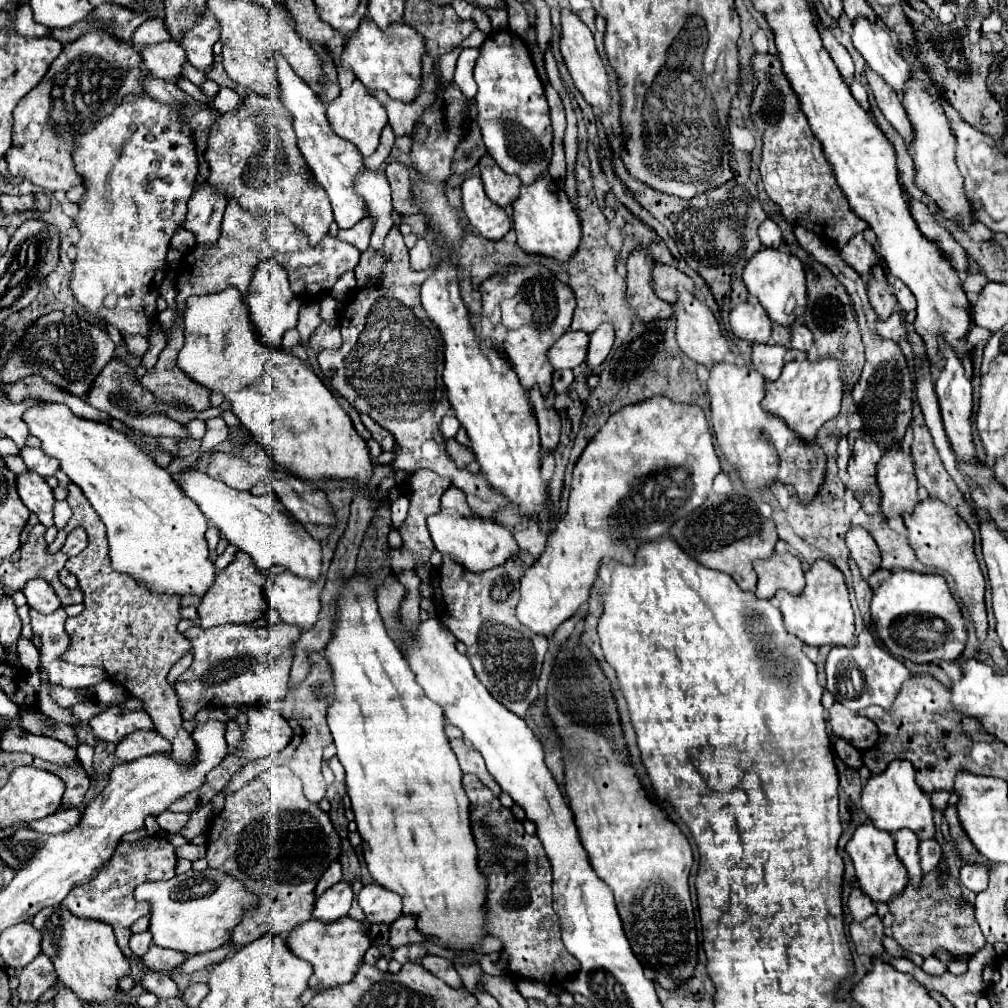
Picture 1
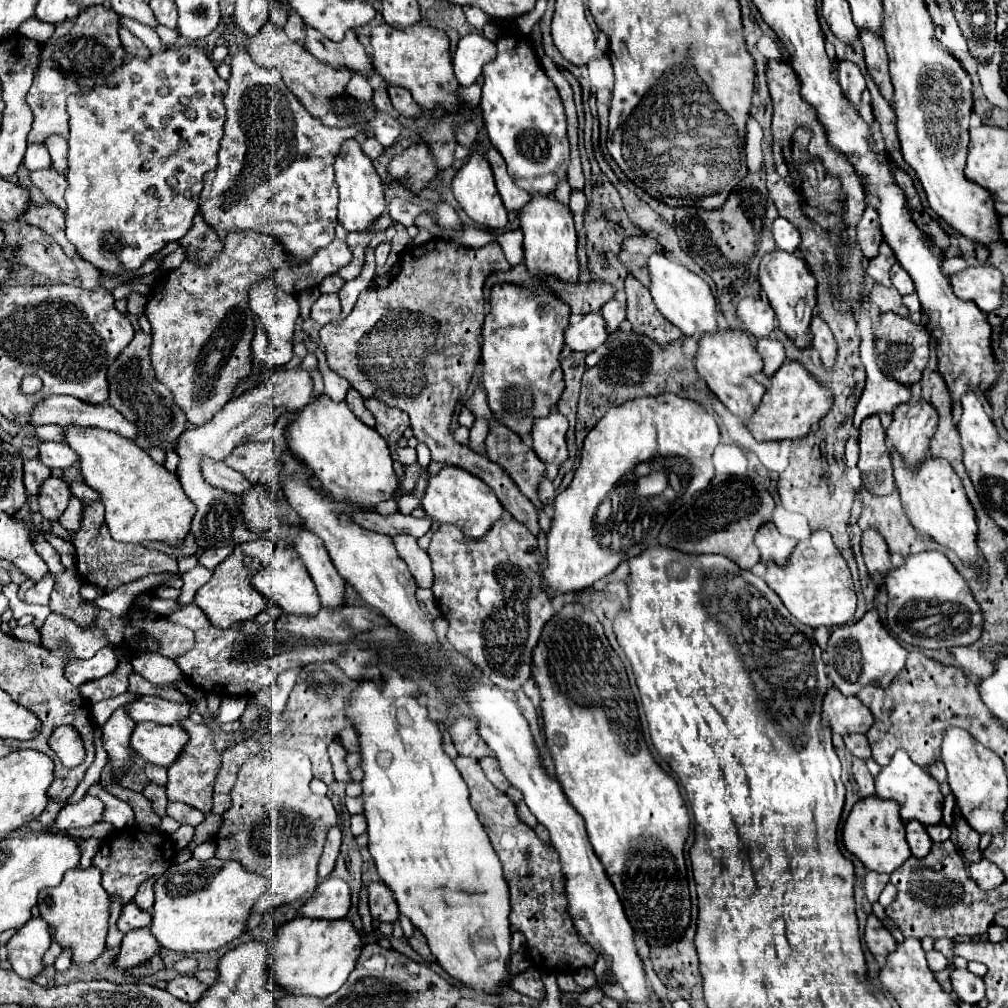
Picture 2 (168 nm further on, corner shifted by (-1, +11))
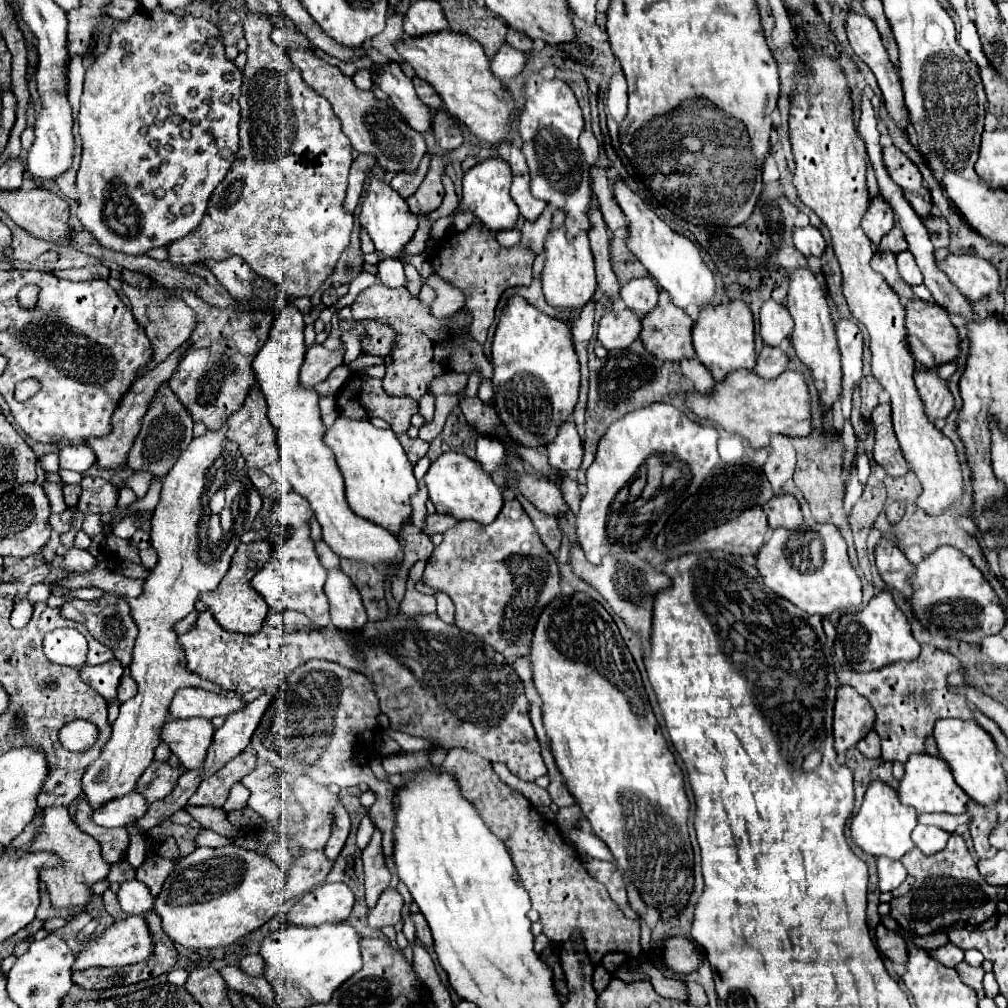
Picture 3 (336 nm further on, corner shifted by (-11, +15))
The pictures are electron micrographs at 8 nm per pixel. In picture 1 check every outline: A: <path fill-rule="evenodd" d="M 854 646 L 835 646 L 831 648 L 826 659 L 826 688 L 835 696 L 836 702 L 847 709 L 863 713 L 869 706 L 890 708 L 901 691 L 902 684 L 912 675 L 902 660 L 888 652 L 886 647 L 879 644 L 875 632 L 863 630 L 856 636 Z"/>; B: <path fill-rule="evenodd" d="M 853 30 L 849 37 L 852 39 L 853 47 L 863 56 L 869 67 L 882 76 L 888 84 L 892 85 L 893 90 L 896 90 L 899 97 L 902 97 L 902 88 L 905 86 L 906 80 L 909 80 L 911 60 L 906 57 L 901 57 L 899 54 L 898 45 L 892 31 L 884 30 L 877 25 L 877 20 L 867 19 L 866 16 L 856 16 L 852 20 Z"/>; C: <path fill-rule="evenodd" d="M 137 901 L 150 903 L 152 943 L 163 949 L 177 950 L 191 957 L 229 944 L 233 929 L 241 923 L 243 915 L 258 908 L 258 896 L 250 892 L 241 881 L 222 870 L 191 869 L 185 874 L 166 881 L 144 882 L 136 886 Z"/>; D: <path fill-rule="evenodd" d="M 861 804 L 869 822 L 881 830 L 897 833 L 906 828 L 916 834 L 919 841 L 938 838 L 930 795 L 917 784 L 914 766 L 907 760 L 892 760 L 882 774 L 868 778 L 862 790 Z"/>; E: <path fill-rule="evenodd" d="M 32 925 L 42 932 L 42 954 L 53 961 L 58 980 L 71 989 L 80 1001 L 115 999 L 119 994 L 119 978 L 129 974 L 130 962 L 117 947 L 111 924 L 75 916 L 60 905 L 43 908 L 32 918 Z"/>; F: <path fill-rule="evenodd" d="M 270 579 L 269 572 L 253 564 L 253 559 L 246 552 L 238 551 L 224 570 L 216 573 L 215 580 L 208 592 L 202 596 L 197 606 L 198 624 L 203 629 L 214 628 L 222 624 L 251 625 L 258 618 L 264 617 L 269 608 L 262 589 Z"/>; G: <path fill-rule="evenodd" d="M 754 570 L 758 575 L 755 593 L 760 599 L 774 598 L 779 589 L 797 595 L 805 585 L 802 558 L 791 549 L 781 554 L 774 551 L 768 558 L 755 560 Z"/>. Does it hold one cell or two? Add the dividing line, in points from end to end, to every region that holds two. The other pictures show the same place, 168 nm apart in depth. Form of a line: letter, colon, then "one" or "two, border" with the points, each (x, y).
A: one
B: one
C: one
D: one
E: one
F: one
G: one

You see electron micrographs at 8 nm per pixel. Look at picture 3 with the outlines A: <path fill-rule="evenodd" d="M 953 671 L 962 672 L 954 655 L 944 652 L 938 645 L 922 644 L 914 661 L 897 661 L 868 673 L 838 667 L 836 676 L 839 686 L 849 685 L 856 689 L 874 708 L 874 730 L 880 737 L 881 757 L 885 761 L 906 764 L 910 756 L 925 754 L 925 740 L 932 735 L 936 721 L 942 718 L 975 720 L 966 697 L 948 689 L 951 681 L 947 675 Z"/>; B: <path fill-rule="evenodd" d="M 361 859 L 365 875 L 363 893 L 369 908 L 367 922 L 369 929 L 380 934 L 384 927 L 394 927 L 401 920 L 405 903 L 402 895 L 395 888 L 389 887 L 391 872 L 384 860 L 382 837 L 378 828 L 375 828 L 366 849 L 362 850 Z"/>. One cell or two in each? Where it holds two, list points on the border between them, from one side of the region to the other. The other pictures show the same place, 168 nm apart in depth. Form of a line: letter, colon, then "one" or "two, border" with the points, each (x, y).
A: one
B: two, border (388, 887), (379, 895), (375, 904), (369, 909)

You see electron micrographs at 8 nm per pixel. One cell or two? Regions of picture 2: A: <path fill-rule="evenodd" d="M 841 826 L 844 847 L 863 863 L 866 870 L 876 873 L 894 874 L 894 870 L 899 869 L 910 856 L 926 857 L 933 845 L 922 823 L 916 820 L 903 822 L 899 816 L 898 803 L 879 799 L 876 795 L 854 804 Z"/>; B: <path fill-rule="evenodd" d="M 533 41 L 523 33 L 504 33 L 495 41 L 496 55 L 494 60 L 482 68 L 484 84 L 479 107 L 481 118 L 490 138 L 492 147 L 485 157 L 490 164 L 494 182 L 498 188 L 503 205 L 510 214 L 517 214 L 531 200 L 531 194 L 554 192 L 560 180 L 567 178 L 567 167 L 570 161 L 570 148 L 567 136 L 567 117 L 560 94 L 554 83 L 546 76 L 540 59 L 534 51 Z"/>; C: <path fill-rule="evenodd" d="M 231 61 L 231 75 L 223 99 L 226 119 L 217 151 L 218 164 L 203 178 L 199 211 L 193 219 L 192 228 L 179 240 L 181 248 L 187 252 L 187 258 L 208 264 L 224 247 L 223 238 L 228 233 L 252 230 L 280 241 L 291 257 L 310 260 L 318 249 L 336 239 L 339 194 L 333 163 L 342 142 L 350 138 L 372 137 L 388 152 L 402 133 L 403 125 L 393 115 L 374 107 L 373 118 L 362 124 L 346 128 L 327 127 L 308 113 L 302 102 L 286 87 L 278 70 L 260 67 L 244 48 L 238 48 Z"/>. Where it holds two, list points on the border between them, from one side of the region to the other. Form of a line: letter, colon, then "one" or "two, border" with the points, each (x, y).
A: two, border (905, 822), (905, 838), (912, 855)
B: two, border (492, 147), (503, 159), (506, 165), (506, 172), (513, 182), (530, 194)
C: two, border (199, 210), (202, 213), (203, 219), (222, 238)

